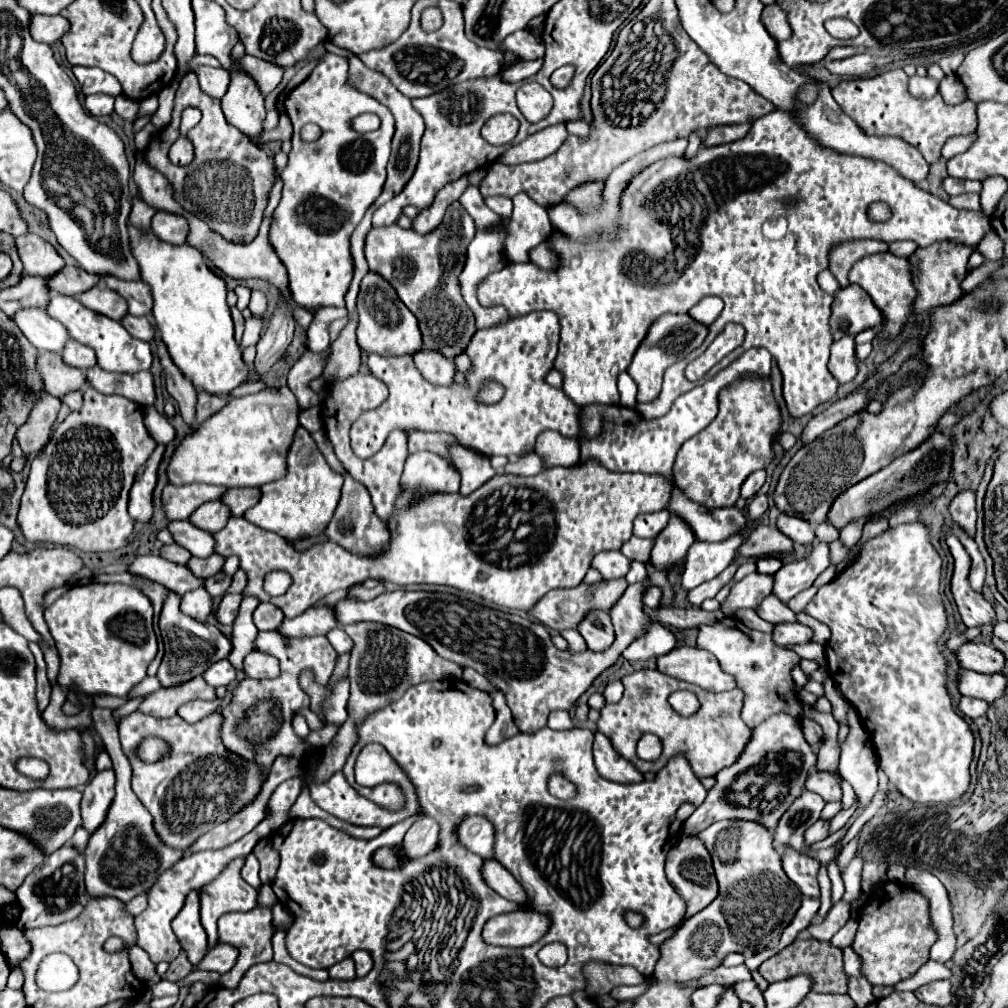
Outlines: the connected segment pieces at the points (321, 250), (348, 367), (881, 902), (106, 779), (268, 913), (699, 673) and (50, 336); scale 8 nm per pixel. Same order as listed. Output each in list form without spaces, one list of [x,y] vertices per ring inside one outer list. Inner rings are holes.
[[[324,54],[324,58],[316,64],[312,74],[292,90],[286,100],[286,112],[294,126],[292,136],[292,152],[288,154],[288,166],[282,170],[282,200],[274,210],[274,224],[270,230],[270,242],[280,256],[282,264],[288,270],[290,292],[298,306],[316,312],[328,306],[344,306],[344,296],[348,292],[354,264],[350,256],[350,234],[362,220],[368,206],[380,196],[382,186],[386,182],[386,164],[391,155],[391,141],[394,135],[394,116],[390,110],[378,100],[358,92],[356,88],[346,84],[348,76],[348,60],[336,54]],[[362,112],[374,112],[380,116],[380,128],[368,134],[358,134],[350,128],[350,120]],[[304,124],[318,124],[322,128],[322,136],[314,142],[304,142],[300,138],[300,128]]]
[[[348,314],[350,322],[340,332],[340,336],[332,342],[332,354],[322,372],[326,382],[342,380],[358,372],[360,368],[360,348],[356,344],[356,314]]]
[[[886,882],[862,906],[852,948],[862,958],[862,972],[870,984],[894,986],[914,976],[928,962],[930,948],[936,940],[938,932],[930,920],[930,902],[906,884]]]
[[[108,768],[96,772],[96,776],[86,784],[82,798],[82,826],[88,832],[94,832],[104,820],[114,798],[114,782],[114,770]]]
[[[254,908],[252,912],[228,912],[218,920],[218,942],[228,942],[240,950],[239,959],[234,967],[220,976],[220,984],[225,988],[236,988],[244,970],[258,962],[270,962],[272,960],[272,944],[270,938],[274,934],[272,928],[272,908]]]
[[[680,646],[668,652],[666,656],[660,656],[656,664],[662,674],[668,674],[684,682],[692,682],[708,692],[726,692],[736,688],[736,678],[728,676],[720,668],[716,656],[712,656],[706,650]]]
[[[26,308],[12,316],[20,332],[34,344],[40,352],[62,352],[64,342],[68,340],[66,328],[48,316],[44,308]]]

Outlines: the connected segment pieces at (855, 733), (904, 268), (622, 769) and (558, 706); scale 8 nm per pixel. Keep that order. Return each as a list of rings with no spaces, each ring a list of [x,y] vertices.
[[[848,706],[848,728],[850,732],[840,746],[838,770],[840,776],[854,788],[860,802],[858,808],[866,808],[878,790],[878,772],[874,764],[874,754],[864,744],[868,732],[852,706]]]
[[[890,252],[870,254],[870,256],[864,256],[862,260],[858,260],[852,266],[848,278],[850,278],[850,282],[862,286],[870,294],[874,304],[886,316],[888,324],[886,324],[884,338],[894,338],[900,332],[900,328],[904,324],[904,318],[912,314],[912,302],[914,302],[914,296],[916,296],[916,290],[912,286],[912,276],[910,276],[908,260],[906,258],[898,258],[898,256],[890,254]]]
[[[596,732],[594,738],[594,764],[598,768],[598,774],[606,780],[614,780],[622,784],[632,784],[642,780],[640,770],[632,762],[624,760],[612,748],[612,742],[602,732]]]
[[[648,580],[628,586],[624,596],[610,608],[618,638],[604,652],[590,652],[588,648],[584,652],[558,650],[550,632],[542,624],[536,624],[530,618],[518,614],[480,606],[452,594],[394,590],[384,592],[368,602],[340,600],[334,610],[342,626],[356,622],[378,622],[394,626],[426,640],[442,658],[462,668],[474,668],[506,696],[506,704],[510,706],[520,732],[536,732],[546,726],[550,712],[570,710],[574,702],[590,688],[594,678],[612,666],[624,648],[644,632],[646,624],[650,622],[642,610],[640,598],[646,586]]]

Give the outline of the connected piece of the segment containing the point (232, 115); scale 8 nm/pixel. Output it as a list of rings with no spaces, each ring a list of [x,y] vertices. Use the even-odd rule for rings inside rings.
[[[234,65],[230,72],[230,86],[222,100],[222,110],[228,120],[228,124],[236,126],[242,134],[248,138],[260,138],[264,128],[264,96],[256,88],[256,82],[240,72],[237,65]]]

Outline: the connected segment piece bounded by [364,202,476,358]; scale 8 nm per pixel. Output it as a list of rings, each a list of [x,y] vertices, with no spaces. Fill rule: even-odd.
[[[452,202],[440,226],[420,236],[404,230],[398,224],[388,228],[372,228],[366,236],[364,256],[372,272],[384,276],[398,292],[400,300],[418,318],[424,348],[436,350],[446,358],[464,352],[476,332],[474,316],[460,296],[458,276],[466,260],[466,248],[476,232],[474,220],[466,214],[460,202]]]

